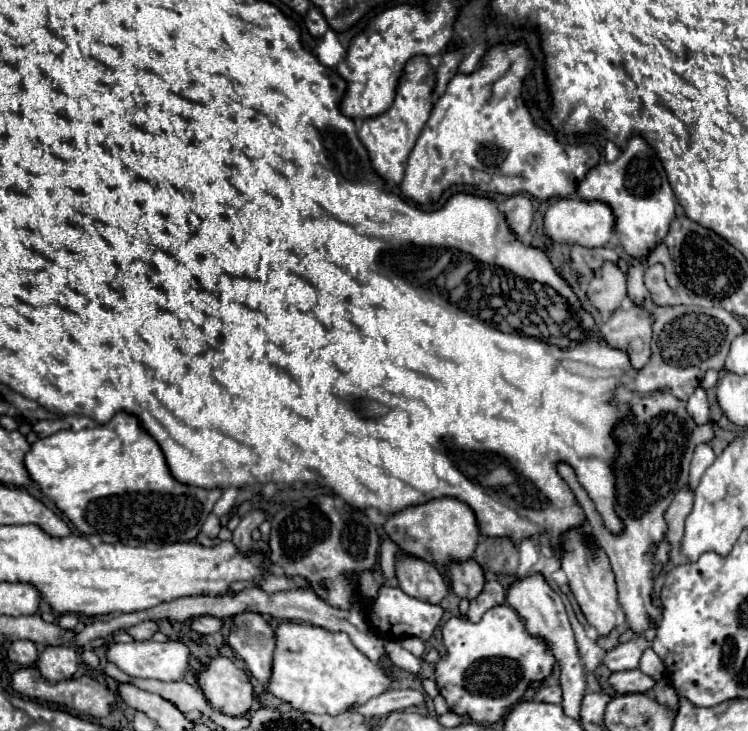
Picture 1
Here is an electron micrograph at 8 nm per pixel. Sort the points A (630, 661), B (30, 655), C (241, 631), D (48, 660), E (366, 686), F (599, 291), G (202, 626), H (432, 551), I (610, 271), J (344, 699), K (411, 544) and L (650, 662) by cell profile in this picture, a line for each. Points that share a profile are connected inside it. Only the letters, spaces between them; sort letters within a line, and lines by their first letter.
A
B
C
D
E J
F I
G
H K
L

